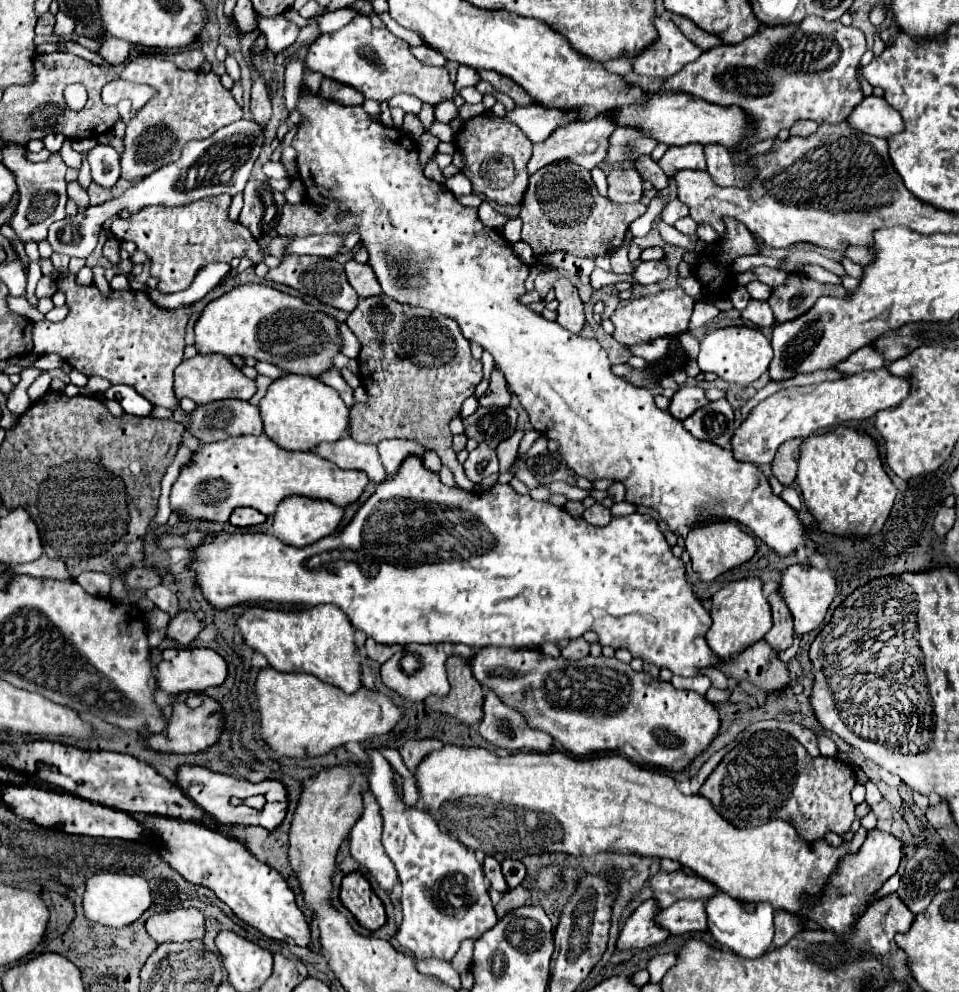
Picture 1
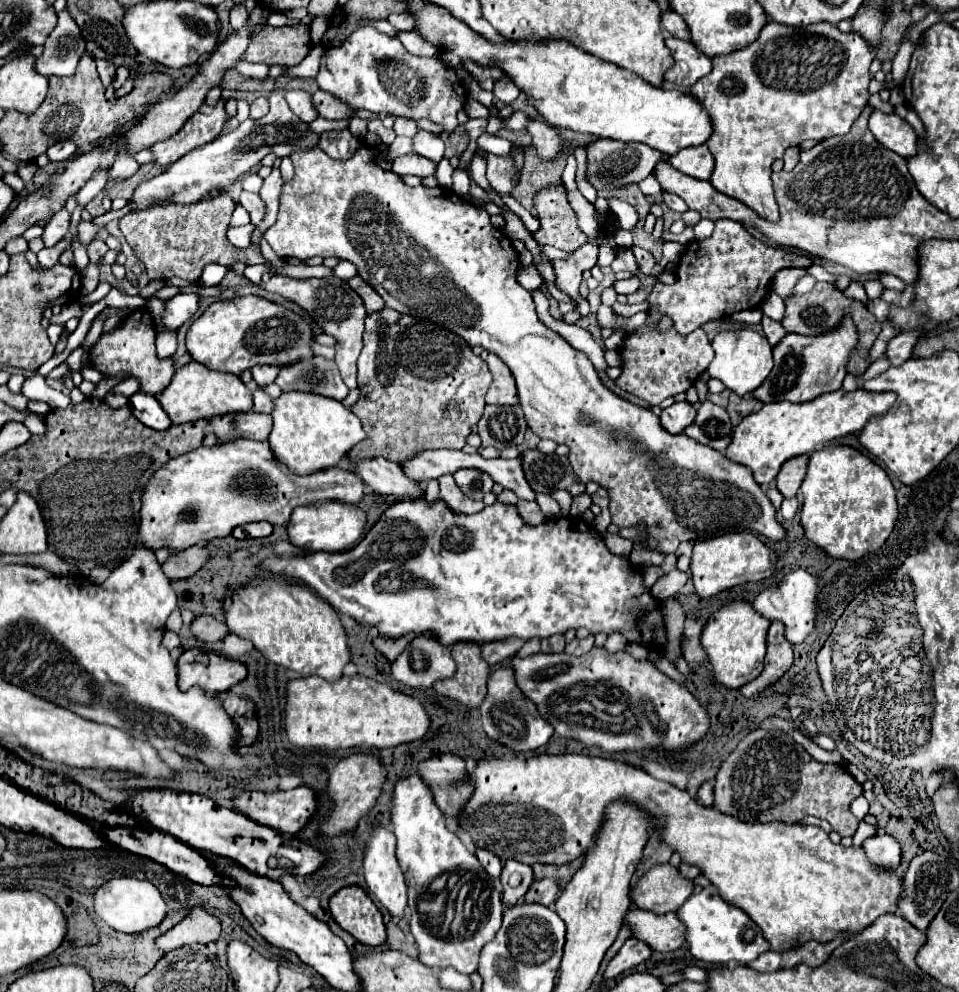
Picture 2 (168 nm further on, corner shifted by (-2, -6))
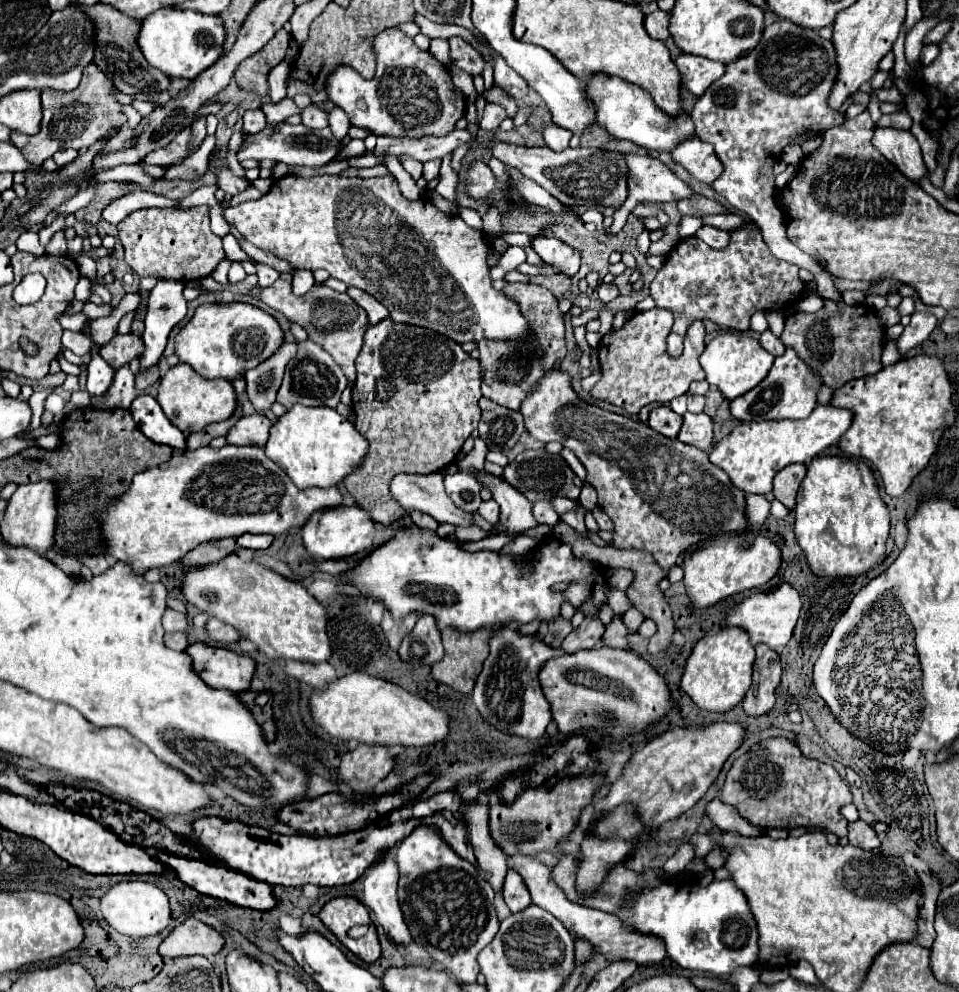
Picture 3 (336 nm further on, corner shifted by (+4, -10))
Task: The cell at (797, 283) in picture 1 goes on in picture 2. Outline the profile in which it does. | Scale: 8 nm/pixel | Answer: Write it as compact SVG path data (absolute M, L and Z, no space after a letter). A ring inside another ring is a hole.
M816 282L814 290L808 292L808 294L802 294L802 296L788 296L786 300L786 314L782 318L782 326L786 328L786 332L796 332L796 334L804 334L804 336L816 336L816 334L822 334L822 332L828 332L836 326L836 322L840 322L840 318L844 314L852 314L854 318L854 324L858 328L858 334L860 334L860 344L858 348L854 350L854 354L850 356L850 362L848 362L848 372L860 376L868 364L866 364L866 358L868 358L868 350L870 346L874 344L876 336L880 334L882 330L882 324L876 320L874 314L870 314L866 310L866 306L854 298L848 298L844 296L844 292L836 290L832 284L828 282Z

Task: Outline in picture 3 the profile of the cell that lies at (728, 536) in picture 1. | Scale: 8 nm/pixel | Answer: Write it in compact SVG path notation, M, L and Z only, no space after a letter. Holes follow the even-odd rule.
M750 530L750 544L748 544L744 534L728 534L714 540L706 548L690 552L684 558L686 594L696 608L706 608L732 594L766 584L770 578L774 578L780 564L782 564L782 552L770 538Z

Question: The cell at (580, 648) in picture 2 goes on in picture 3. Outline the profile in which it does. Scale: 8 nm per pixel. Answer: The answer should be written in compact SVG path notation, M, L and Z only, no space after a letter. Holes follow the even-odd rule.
M586 618L578 628L574 628L562 642L562 650L574 654L576 650L582 648L594 648L596 642L604 634L604 624L600 618Z

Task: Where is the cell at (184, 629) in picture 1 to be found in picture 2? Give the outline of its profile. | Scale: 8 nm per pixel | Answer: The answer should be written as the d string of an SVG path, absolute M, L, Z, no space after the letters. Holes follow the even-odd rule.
M198 616L190 624L190 632L192 632L192 636L196 640L216 642L216 640L220 640L220 638L224 638L228 634L228 628L226 628L224 622L218 622L212 616Z

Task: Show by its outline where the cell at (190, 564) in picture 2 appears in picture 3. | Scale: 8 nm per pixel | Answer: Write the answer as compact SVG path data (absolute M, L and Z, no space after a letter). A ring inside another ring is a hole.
M222 538L218 542L206 542L194 550L190 550L190 554L186 554L182 558L184 566L206 566L206 564L214 564L218 560L222 560L224 556L232 554L236 550L236 538Z

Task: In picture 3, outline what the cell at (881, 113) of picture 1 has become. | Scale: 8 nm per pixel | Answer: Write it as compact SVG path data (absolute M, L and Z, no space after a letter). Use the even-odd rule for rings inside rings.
M876 128L872 146L906 174L906 178L920 182L922 176L928 174L928 168L922 160L920 144L910 130L892 130L892 128Z

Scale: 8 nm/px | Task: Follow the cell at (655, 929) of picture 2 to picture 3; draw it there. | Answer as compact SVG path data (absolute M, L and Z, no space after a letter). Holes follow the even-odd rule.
M522 854L508 856L508 866L522 876L522 880L524 880L524 884L526 884L530 896L532 896L532 904L536 904L536 906L548 910L552 916L556 916L570 930L572 936L576 936L578 940L588 942L608 962L630 960L630 962L636 962L636 964L654 964L654 962L660 962L666 956L664 944L658 938L624 930L622 922L620 922L620 918L616 914L600 912L600 910L586 908L586 906L570 902L566 898L566 894L562 892L562 888L558 888L554 884L552 870L544 862L540 862L538 858L534 858L534 856L522 856Z

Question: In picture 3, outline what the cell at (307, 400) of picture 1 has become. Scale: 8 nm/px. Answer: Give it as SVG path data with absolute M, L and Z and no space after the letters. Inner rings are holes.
M292 406L270 430L266 456L272 458L292 478L298 488L338 486L350 472L354 472L368 454L366 438L334 408Z

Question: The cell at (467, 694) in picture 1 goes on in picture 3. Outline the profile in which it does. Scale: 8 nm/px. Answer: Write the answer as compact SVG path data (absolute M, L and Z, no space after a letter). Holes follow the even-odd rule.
M444 630L444 658L432 666L432 676L452 686L458 692L472 692L474 682L488 658L490 630L474 630L474 634L458 634L458 630Z

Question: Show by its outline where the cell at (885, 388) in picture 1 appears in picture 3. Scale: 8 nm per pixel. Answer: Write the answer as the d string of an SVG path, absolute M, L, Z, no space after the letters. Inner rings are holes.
M818 404L812 414L806 420L774 420L774 422L748 422L748 424L738 424L728 436L724 436L710 454L710 462L718 468L722 468L734 486L738 486L740 490L754 492L754 494L768 494L772 490L772 480L776 476L778 470L782 470L784 466L790 466L794 462L806 462L806 458L814 458L818 452L822 452L824 448L832 446L834 442L838 442L838 438L848 430L852 420L852 412L844 410L844 408L834 408L828 404Z

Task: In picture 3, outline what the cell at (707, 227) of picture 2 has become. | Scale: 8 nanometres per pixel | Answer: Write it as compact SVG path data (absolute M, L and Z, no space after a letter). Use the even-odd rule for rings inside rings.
M702 226L698 232L696 232L696 236L700 238L700 240L704 240L708 246L712 246L712 248L726 248L728 246L728 242L730 242L730 232L726 232L726 230L720 230L720 228L714 228L714 226Z

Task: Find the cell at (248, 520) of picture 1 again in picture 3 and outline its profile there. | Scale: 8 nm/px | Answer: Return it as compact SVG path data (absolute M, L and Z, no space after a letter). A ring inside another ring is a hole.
M242 534L236 542L238 542L238 546L242 546L242 548L266 550L266 548L274 542L274 536L270 536L270 534Z

